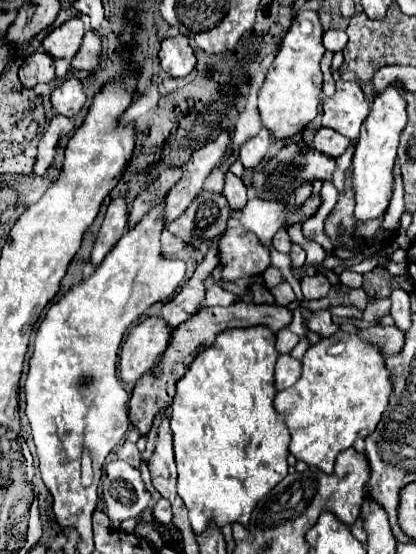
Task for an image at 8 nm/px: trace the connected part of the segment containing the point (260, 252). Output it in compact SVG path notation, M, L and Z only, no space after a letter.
M242 225L228 229L220 237L218 247L220 263L224 267L222 277L228 281L262 275L270 267L270 249Z

